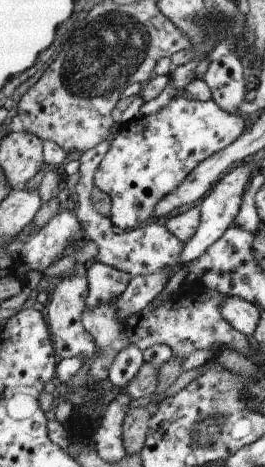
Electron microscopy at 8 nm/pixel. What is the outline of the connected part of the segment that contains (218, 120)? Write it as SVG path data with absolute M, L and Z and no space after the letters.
M181 92L155 115L122 122L109 153L99 165L95 185L111 197L111 219L119 229L132 230L147 223L157 203L178 187L211 155L227 149L243 135L245 118L221 109L213 99L196 101Z

